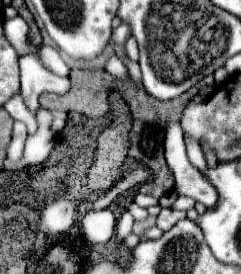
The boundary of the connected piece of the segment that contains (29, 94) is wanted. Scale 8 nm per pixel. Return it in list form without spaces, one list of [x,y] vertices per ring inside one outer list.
[[[30,53],[20,57],[20,79],[22,79],[22,97],[28,109],[36,113],[38,97],[44,91],[66,91],[66,79],[58,77],[46,69],[38,55]]]

